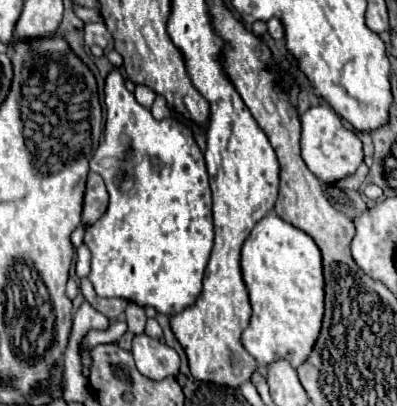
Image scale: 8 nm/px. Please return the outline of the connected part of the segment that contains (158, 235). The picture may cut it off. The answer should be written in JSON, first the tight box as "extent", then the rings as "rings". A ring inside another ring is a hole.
{"extent":[84,70,212,316],"rings":[[[112,70],[110,76],[106,78],[106,128],[104,128],[104,142],[98,146],[96,154],[90,160],[90,170],[100,174],[104,178],[106,190],[110,194],[110,206],[104,214],[104,218],[100,218],[100,222],[96,222],[96,226],[90,226],[84,234],[84,244],[90,248],[92,254],[92,270],[88,274],[88,280],[94,284],[96,294],[104,296],[104,298],[126,298],[138,306],[152,306],[156,308],[160,314],[172,316],[178,314],[186,308],[190,308],[200,292],[202,292],[202,276],[204,276],[204,268],[208,262],[208,254],[212,250],[212,194],[208,194],[208,174],[206,174],[206,166],[204,166],[204,156],[194,140],[194,134],[190,130],[190,126],[186,126],[184,122],[176,120],[176,118],[164,118],[164,120],[154,120],[150,110],[140,106],[134,98],[132,92],[126,90],[124,80],[120,76],[118,70]]]}

